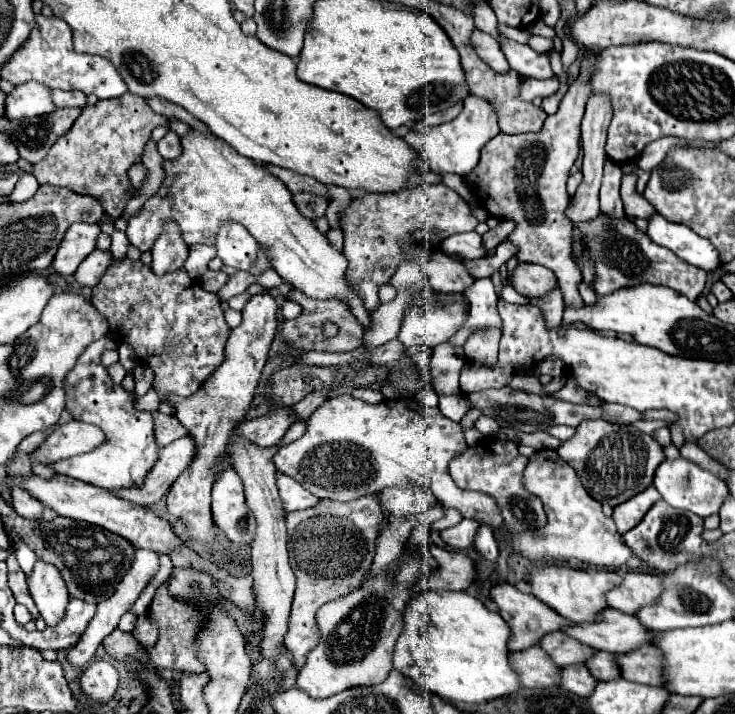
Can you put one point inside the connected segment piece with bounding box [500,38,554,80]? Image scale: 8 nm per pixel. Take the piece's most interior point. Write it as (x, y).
(530, 64)

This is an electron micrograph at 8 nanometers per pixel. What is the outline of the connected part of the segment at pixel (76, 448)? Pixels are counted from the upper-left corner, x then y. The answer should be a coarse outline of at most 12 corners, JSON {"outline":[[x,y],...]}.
{"outline":[[58,426],[30,460],[50,466],[106,442],[98,426]]}

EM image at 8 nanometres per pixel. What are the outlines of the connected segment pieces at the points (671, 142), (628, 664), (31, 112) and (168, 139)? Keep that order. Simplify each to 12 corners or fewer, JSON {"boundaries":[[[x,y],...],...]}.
{"boundaries":[[[676,136],[652,140],[640,154],[638,168],[650,172],[670,148],[690,144]],[[654,646],[618,654],[630,682],[662,686],[662,654]],[[40,82],[14,88],[6,118],[34,118],[56,110]],[[170,130],[160,142],[158,152],[164,160],[182,154],[180,138]]]}

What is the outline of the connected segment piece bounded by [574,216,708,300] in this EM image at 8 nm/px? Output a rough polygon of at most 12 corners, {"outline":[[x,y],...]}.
{"outline":[[622,218],[580,222],[598,296],[650,282],[696,300],[708,274]]}

